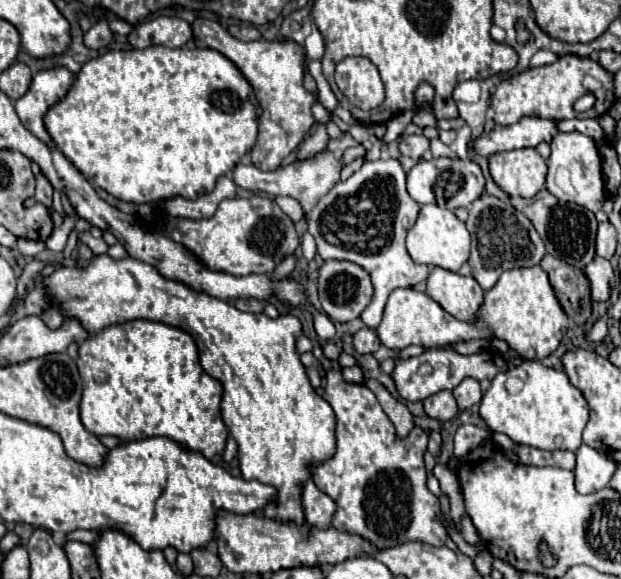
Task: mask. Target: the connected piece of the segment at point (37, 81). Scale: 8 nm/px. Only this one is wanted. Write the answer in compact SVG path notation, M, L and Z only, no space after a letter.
M66 68L44 70L32 78L30 90L14 104L22 124L50 148L54 148L54 142L44 126L44 114L68 94L70 86L72 74Z

